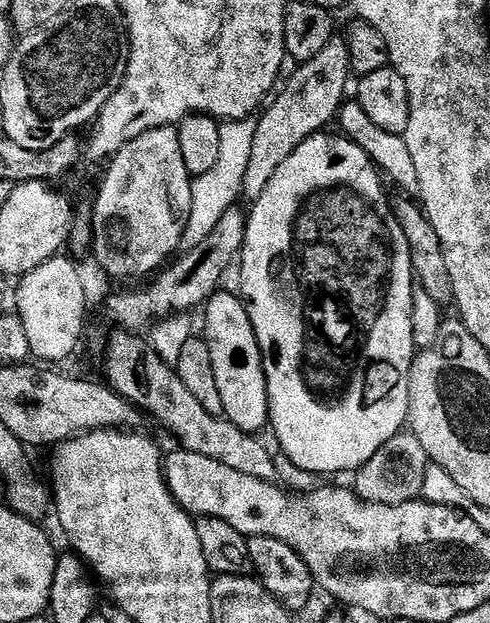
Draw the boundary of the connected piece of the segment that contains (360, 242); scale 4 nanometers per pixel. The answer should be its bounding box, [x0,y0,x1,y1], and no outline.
[240,131,416,475]

